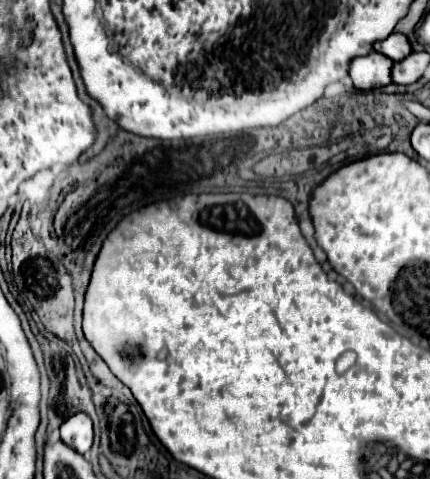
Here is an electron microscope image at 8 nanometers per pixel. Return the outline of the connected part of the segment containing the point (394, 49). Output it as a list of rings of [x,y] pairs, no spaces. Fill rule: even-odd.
[[[390,34],[386,40],[376,42],[374,50],[380,52],[380,54],[384,54],[384,56],[388,56],[394,62],[406,58],[412,52],[410,42],[408,42],[408,38],[404,34]]]

